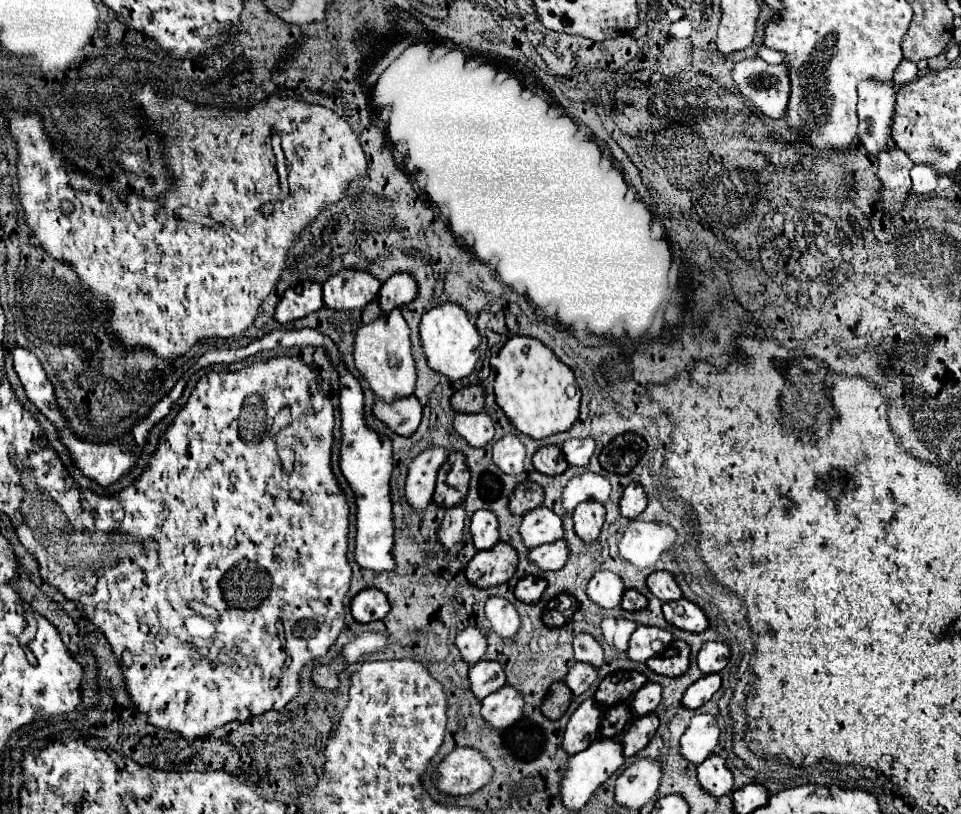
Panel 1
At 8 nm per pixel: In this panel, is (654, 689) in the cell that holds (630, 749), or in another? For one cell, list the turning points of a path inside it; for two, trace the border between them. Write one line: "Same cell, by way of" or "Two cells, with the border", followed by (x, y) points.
Two cells, with the border (634, 717), (641, 718), (642, 716), (647, 716), (648, 714), (655, 713)

